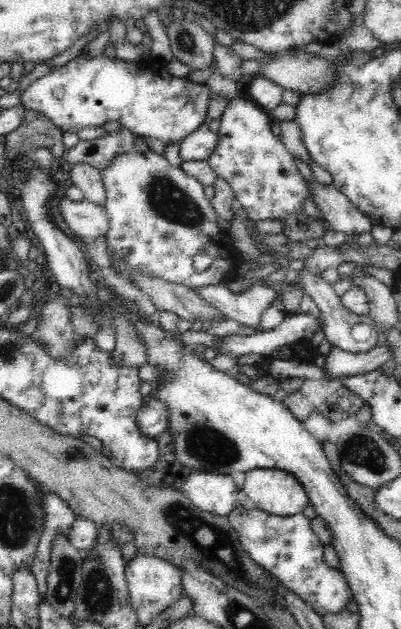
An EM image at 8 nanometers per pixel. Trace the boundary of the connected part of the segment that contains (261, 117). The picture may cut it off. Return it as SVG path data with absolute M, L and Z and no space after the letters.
M239 97L226 104L220 117L215 151L208 157L209 165L219 178L223 178L253 220L282 221L292 214L303 214L308 197L308 184L301 175L294 157L271 132L271 115L251 101Z

